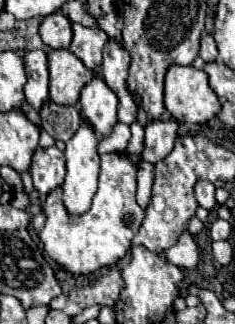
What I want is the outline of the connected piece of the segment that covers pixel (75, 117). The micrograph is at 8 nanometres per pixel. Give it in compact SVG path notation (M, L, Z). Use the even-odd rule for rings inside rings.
M52 101L42 105L40 119L42 119L42 129L54 139L62 141L68 141L76 133L76 127L80 127L82 123L82 115L76 107L56 105Z

